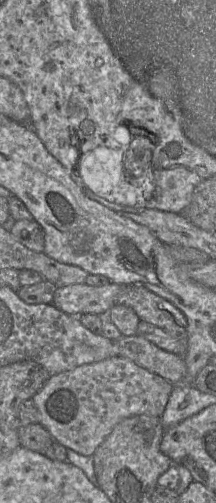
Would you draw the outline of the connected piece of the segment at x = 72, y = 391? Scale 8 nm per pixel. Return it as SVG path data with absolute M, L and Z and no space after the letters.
M114 356L50 376L32 399L39 411L39 423L55 441L78 454L92 456L123 419L136 415L161 417L173 387L132 360Z

